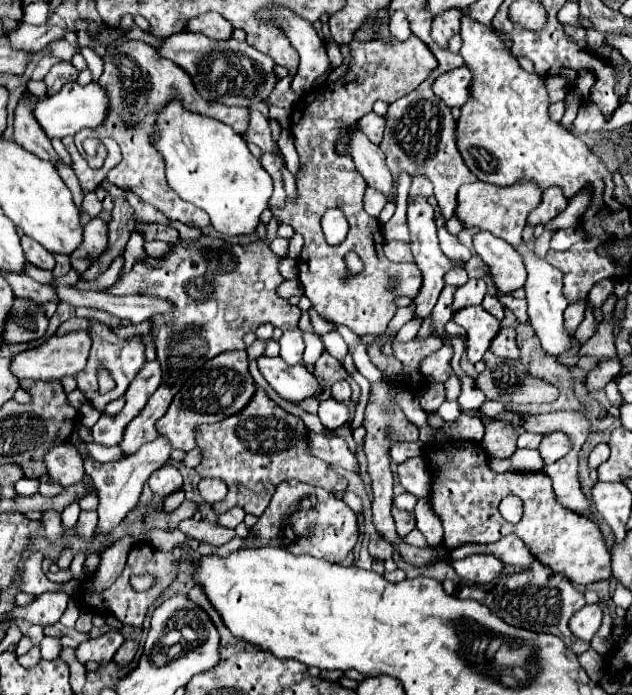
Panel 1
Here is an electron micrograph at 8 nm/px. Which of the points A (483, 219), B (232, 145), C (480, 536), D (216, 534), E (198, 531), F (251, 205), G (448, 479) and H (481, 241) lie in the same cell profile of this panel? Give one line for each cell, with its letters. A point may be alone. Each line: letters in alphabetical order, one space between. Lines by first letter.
A
B F
C G
D E
H

